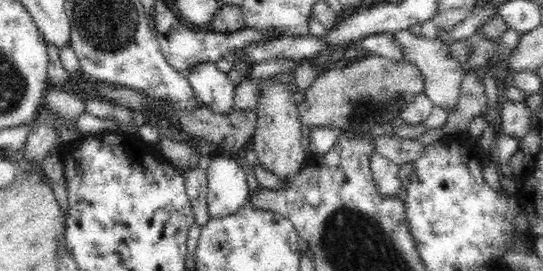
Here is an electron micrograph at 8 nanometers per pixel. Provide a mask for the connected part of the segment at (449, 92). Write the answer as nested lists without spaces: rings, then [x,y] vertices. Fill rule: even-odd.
[[[408,29],[397,30],[390,35],[401,46],[405,60],[420,69],[425,82],[424,93],[433,102],[433,105],[440,106],[440,108],[445,108],[446,110],[449,108],[451,112],[454,112],[461,89],[461,82],[466,72],[462,65],[450,55],[447,47],[449,41],[444,41],[440,37],[428,39],[416,36],[410,33]]]

